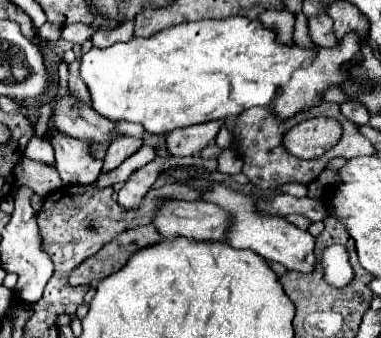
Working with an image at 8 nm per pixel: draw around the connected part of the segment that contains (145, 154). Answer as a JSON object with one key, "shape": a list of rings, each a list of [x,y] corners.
{"shape":[[[141,146],[135,154],[131,154],[115,172],[111,174],[101,174],[101,178],[95,182],[97,186],[113,186],[117,182],[127,180],[135,170],[143,168],[147,162],[151,162],[157,156],[157,152],[151,146]]]}

